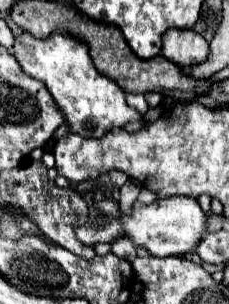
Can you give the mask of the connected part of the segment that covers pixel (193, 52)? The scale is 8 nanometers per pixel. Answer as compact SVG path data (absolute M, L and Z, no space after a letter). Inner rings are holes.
M169 29L163 35L161 55L177 65L191 67L207 59L209 43L193 29Z

